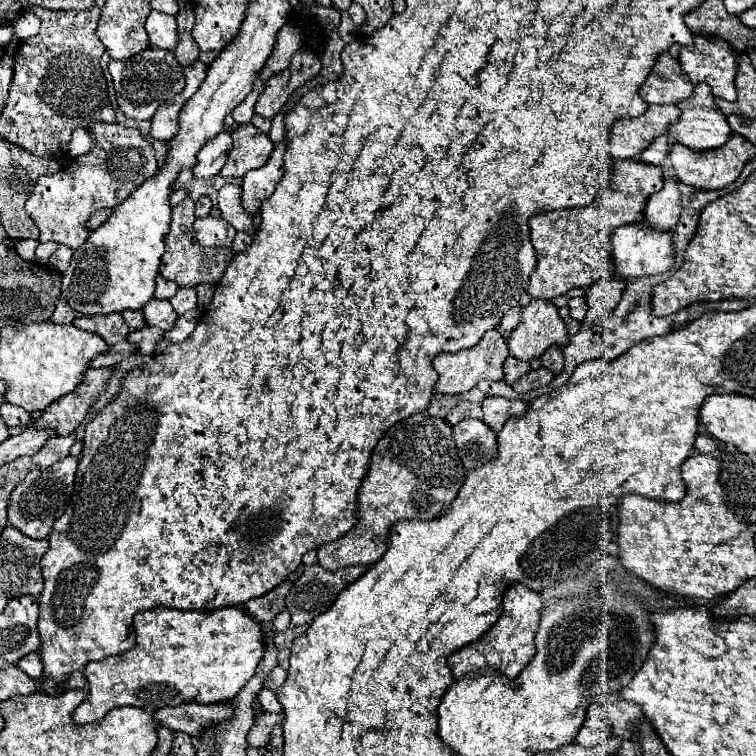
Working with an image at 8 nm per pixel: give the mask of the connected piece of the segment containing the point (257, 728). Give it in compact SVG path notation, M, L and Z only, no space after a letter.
M262 712L256 718L256 722L254 722L254 726L252 726L250 734L248 734L248 744L250 746L256 746L256 748L266 746L266 742L270 740L272 726L278 724L278 722L282 722L282 720L284 720L284 714L268 714L268 712Z

